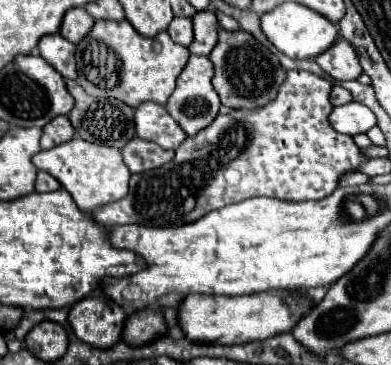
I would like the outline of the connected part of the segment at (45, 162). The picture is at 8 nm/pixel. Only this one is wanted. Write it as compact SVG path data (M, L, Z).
M70 139L50 151L40 151L34 155L32 161L40 171L50 173L56 177L62 187L72 195L76 201L78 209L82 211L96 211L102 209L108 203L114 203L128 193L128 181L130 181L130 171L122 161L122 155L118 149L104 147L104 145L94 145L84 139Z

